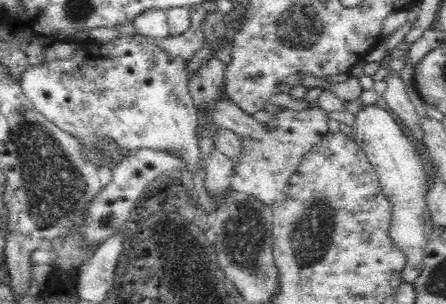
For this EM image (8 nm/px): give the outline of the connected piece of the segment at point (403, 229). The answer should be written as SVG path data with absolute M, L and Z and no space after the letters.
M377 105L363 106L355 116L352 137L366 153L378 175L382 192L392 203L390 236L394 245L402 250L408 259L402 272L402 281L412 284L421 276L424 269L425 247L429 240L427 234L430 232L430 226L426 223L426 217L429 216L426 190L429 187L422 160L406 134L396 124L396 120L386 110Z

